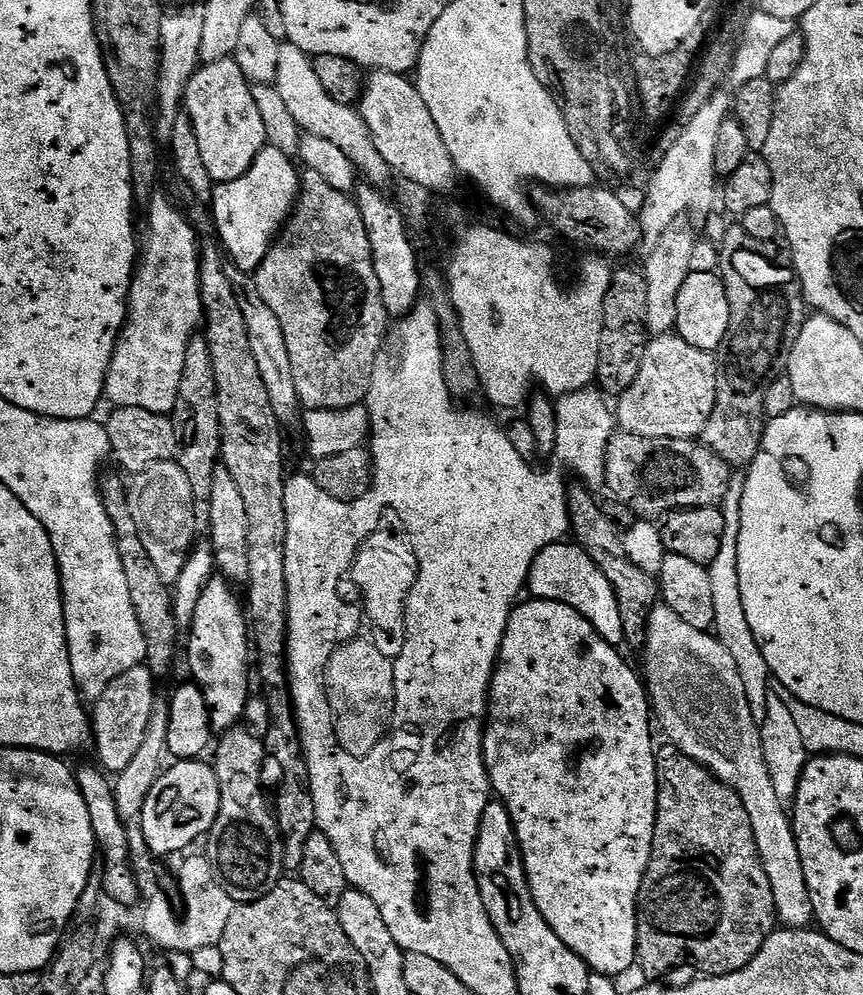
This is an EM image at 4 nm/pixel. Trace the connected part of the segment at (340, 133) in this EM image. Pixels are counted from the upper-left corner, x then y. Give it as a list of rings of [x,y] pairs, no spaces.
[[[287,42],[281,43],[278,50],[278,74],[274,85],[279,94],[282,94],[283,101],[286,102],[287,109],[290,110],[301,133],[326,138],[326,142],[334,142],[346,158],[356,167],[357,173],[367,183],[373,186],[383,186],[388,179],[393,179],[394,173],[391,166],[378,154],[378,146],[374,146],[374,138],[366,126],[366,122],[353,105],[334,102],[330,94],[322,87],[322,82],[318,79],[318,74],[314,74],[312,65],[313,57],[307,52],[298,50],[298,46]]]

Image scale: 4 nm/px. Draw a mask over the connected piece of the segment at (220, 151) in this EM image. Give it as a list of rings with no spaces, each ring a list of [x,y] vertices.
[[[236,59],[197,67],[186,86],[182,108],[194,126],[194,138],[198,138],[202,162],[206,162],[206,170],[210,170],[213,182],[225,184],[249,172],[254,158],[266,146],[267,136],[258,114],[258,104],[254,102],[252,85],[242,74]]]

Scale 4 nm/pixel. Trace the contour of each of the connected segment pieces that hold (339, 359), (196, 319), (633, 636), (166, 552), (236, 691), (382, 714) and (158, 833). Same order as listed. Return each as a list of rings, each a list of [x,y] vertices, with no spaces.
[[[305,171],[300,178],[300,191],[298,193],[298,199],[294,205],[294,215],[289,219],[286,227],[281,231],[278,239],[273,243],[272,247],[269,248],[266,258],[262,263],[257,266],[254,273],[254,279],[256,285],[258,286],[258,294],[262,294],[262,302],[266,302],[266,306],[270,306],[270,310],[274,310],[274,315],[278,318],[278,322],[282,322],[282,334],[286,338],[286,351],[290,354],[290,371],[294,374],[294,390],[298,390],[298,398],[300,399],[301,405],[305,409],[312,409],[314,411],[344,411],[347,408],[352,408],[356,404],[363,404],[368,399],[368,391],[370,390],[370,382],[372,381],[372,375],[376,369],[376,362],[378,357],[381,355],[382,349],[380,347],[385,347],[386,337],[390,332],[390,324],[388,328],[388,323],[390,323],[390,317],[386,306],[382,302],[382,289],[378,287],[378,274],[374,274],[374,262],[372,261],[372,251],[370,250],[370,234],[366,230],[366,222],[362,222],[362,214],[360,213],[360,208],[357,206],[355,199],[347,192],[339,192],[334,190],[334,186],[330,186],[320,177],[318,174],[314,174],[310,171]]]
[[[160,194],[147,201],[148,229],[143,229],[142,243],[138,248],[138,263],[134,269],[132,285],[128,291],[128,318],[116,341],[116,349],[106,374],[104,396],[113,409],[137,408],[150,410],[150,414],[168,416],[178,402],[178,386],[182,386],[182,366],[186,366],[186,346],[202,320],[200,302],[201,245],[196,245],[198,233],[192,221],[184,216]]]
[[[579,487],[566,492],[571,535],[575,543],[579,544],[582,550],[586,550],[590,558],[594,558],[594,566],[598,566],[598,570],[606,574],[610,586],[614,586],[614,598],[618,598],[618,610],[622,610],[627,647],[643,649],[644,635],[648,629],[648,616],[652,613],[652,607],[661,599],[657,577],[651,572],[638,570],[630,562],[630,558],[626,558],[622,532],[605,517],[598,500],[592,497],[595,495],[587,487]]]
[[[175,459],[158,462],[135,473],[131,480],[127,485],[128,500],[134,523],[138,526],[138,535],[142,538],[142,546],[146,546],[146,554],[150,554],[150,562],[154,562],[162,582],[175,586],[182,574],[182,566],[186,566],[188,555],[192,553],[192,539],[198,535],[190,482],[186,474],[182,474],[182,466],[178,466]]]
[[[213,578],[202,590],[202,598],[198,598],[198,610],[194,610],[192,627],[188,636],[188,668],[192,671],[191,679],[200,687],[206,698],[206,706],[210,710],[210,722],[213,733],[223,734],[229,728],[237,727],[244,716],[244,708],[248,705],[248,648],[250,637],[245,605],[234,596],[235,589],[223,578]]]
[[[357,638],[332,652],[325,672],[326,696],[334,714],[336,737],[351,757],[365,757],[380,744],[391,727],[396,701],[394,662],[378,651],[371,639]]]
[[[197,758],[173,763],[173,768],[165,767],[150,794],[146,794],[138,825],[144,835],[145,846],[154,855],[172,856],[190,847],[195,840],[203,841],[214,826],[214,818],[218,818],[220,809],[220,787],[215,767],[204,762]]]

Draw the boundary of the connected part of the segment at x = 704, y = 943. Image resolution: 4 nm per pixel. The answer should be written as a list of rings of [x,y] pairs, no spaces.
[[[671,746],[656,748],[656,781],[658,782],[658,802],[656,803],[656,825],[654,826],[654,842],[646,874],[642,878],[640,893],[636,899],[636,958],[642,970],[649,978],[664,978],[667,972],[675,968],[684,968],[689,964],[697,968],[697,973],[710,976],[725,976],[731,972],[742,970],[762,950],[766,938],[777,931],[778,921],[774,894],[770,890],[770,878],[766,878],[766,870],[762,866],[762,858],[758,854],[758,846],[754,842],[754,830],[750,826],[750,814],[746,814],[746,806],[742,806],[742,798],[708,769],[694,762],[686,754]]]

